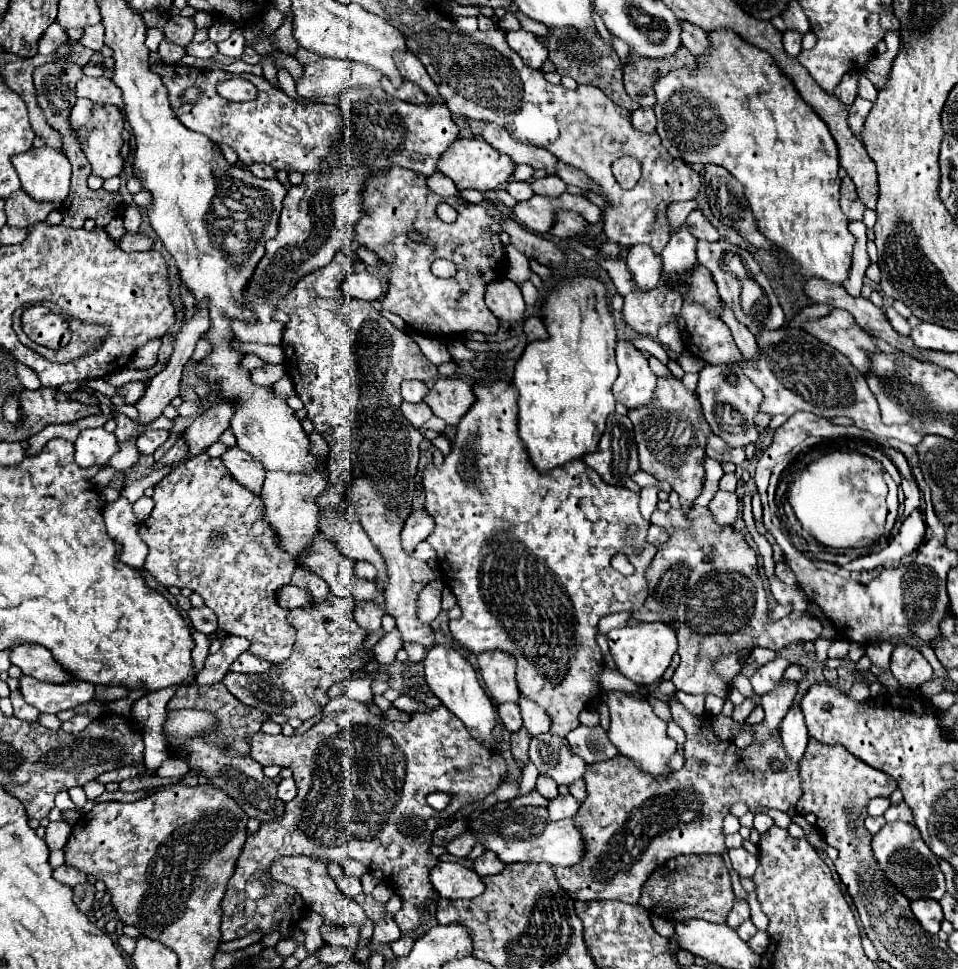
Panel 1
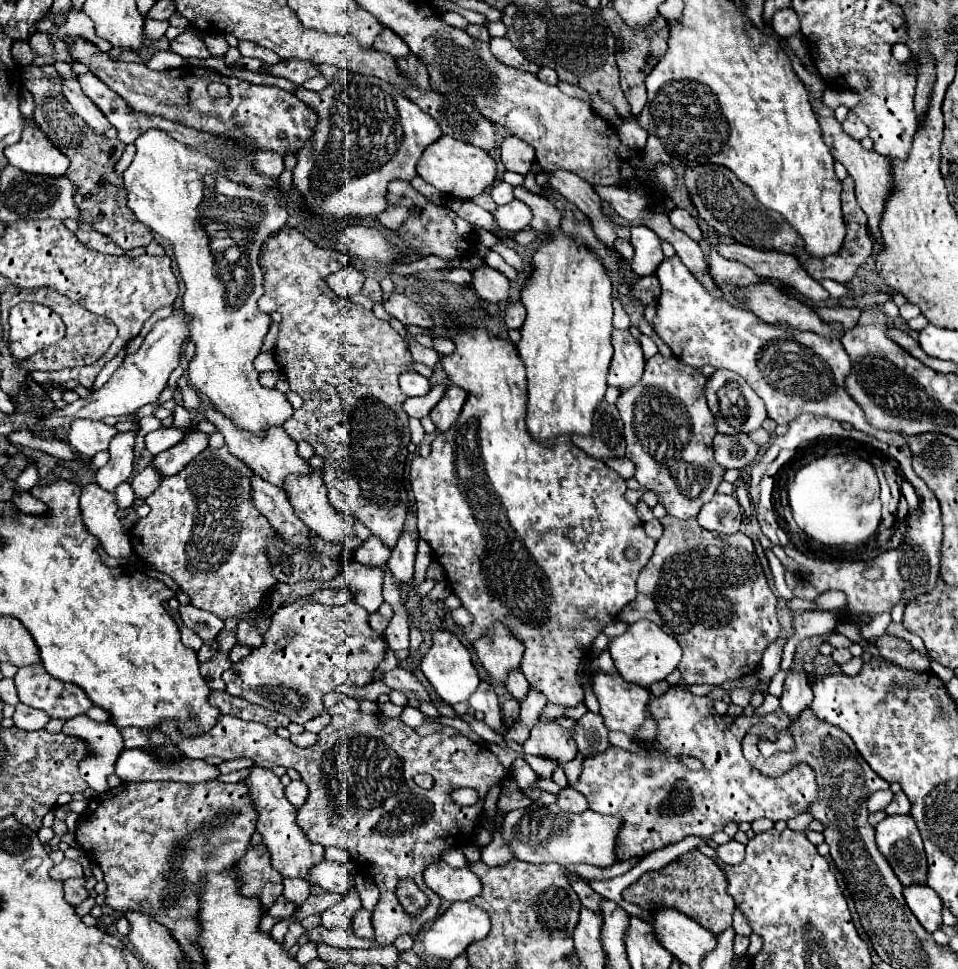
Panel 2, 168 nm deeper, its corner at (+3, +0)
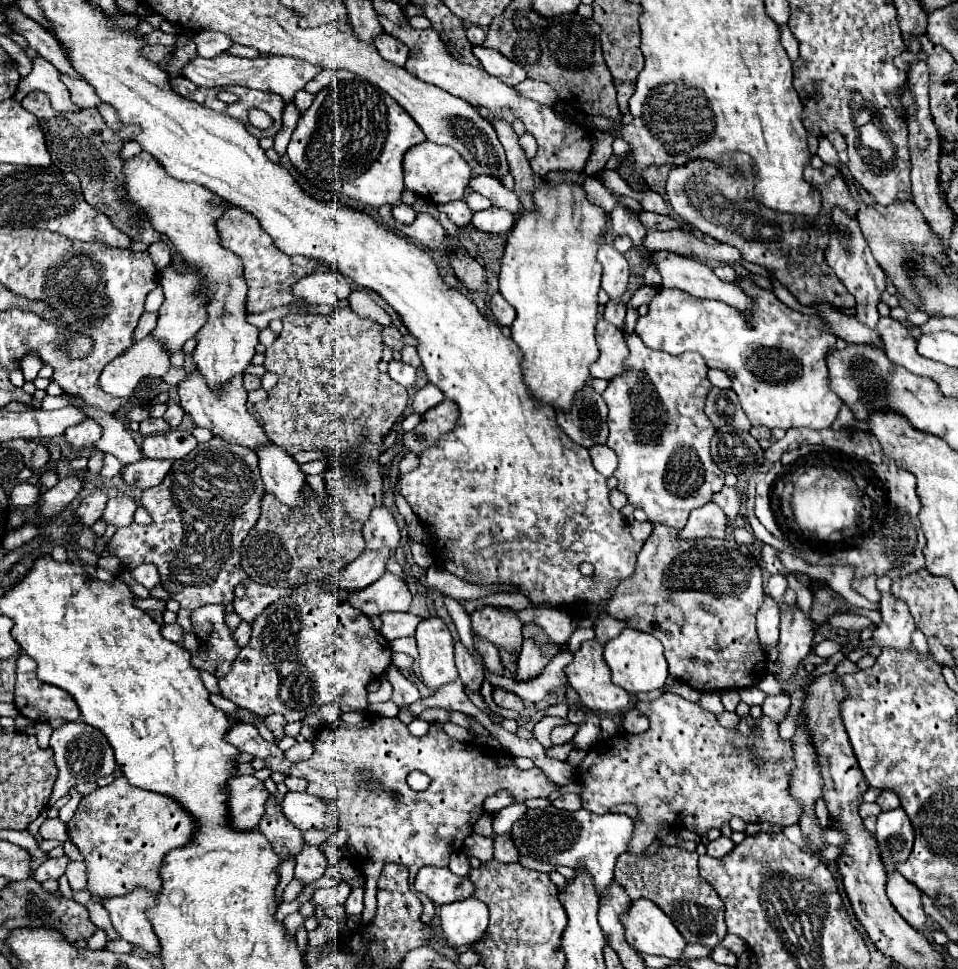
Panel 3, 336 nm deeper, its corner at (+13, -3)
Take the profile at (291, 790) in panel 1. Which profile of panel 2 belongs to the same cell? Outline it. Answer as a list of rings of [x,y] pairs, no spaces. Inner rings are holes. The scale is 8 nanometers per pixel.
[[[290,782],[286,788],[284,788],[284,794],[286,794],[286,800],[292,804],[292,806],[296,806],[296,808],[300,808],[302,804],[304,804],[304,800],[306,800],[306,794],[308,792],[308,788],[304,786],[304,782]]]

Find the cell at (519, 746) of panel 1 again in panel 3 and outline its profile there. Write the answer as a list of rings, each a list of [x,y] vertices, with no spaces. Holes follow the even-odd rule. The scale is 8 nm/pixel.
[[[528,637],[524,643],[522,643],[522,651],[520,651],[520,659],[518,659],[518,671],[511,673],[507,669],[501,672],[493,672],[495,675],[505,677],[518,677],[522,681],[528,681],[536,675],[540,675],[540,671],[550,663],[550,659],[554,655],[558,655],[558,647],[552,647],[552,645],[538,645],[538,641],[534,637]]]

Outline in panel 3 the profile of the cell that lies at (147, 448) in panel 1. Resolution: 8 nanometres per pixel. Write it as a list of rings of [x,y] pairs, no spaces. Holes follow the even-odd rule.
[[[170,429],[166,433],[150,435],[142,443],[142,453],[148,459],[170,459],[176,461],[184,455],[188,455],[198,441],[190,431],[180,431],[180,429]]]

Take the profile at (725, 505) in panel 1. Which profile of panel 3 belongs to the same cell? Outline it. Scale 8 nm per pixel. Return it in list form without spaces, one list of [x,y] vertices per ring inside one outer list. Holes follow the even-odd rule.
[[[706,503],[690,513],[688,523],[680,529],[680,539],[702,539],[702,537],[714,537],[722,539],[726,531],[726,517],[722,509],[718,509],[714,503]]]

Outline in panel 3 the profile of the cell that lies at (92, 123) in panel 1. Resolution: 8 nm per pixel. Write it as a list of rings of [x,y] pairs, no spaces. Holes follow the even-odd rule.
[[[38,55],[32,57],[32,73],[20,81],[14,97],[18,101],[22,101],[34,89],[44,91],[50,97],[56,111],[78,111],[80,109],[70,101],[70,93],[66,93],[66,85],[62,85],[62,81],[60,81],[60,71],[54,69],[54,65],[50,65],[50,61],[46,61],[44,57],[38,57]]]

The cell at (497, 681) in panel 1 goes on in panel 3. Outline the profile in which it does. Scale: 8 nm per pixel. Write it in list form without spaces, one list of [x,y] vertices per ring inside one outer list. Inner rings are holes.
[[[482,607],[470,613],[472,631],[476,637],[492,641],[496,647],[508,647],[520,651],[522,647],[522,627],[516,611],[506,607]]]

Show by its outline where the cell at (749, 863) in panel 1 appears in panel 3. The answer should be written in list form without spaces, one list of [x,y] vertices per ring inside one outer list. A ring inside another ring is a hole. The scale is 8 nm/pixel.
[[[720,835],[718,839],[706,843],[708,855],[710,855],[710,857],[716,857],[716,859],[718,859],[718,857],[724,857],[726,853],[730,853],[732,847],[734,847],[734,841],[732,841],[730,837],[724,837],[724,835]]]

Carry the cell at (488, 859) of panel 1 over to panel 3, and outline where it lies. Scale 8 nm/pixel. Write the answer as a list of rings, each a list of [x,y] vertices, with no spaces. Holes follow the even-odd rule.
[[[506,833],[506,835],[498,835],[494,839],[494,859],[500,861],[500,863],[516,863],[518,861],[518,849],[512,841],[512,835]]]

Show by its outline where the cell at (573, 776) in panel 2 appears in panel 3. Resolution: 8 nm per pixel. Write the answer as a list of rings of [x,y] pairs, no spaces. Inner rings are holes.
[[[586,711],[586,721],[578,725],[578,739],[574,745],[578,749],[592,749],[592,745],[598,741],[598,733],[600,733],[600,717],[592,711]]]

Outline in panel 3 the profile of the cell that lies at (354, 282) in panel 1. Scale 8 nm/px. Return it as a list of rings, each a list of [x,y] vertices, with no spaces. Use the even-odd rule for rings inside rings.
[[[316,271],[292,285],[292,295],[304,305],[334,305],[350,295],[348,281],[334,271]]]

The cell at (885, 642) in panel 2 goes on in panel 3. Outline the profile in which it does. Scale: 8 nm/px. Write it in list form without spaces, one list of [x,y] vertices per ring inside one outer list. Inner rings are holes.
[[[880,593],[880,613],[882,623],[874,631],[878,647],[896,647],[910,649],[914,633],[914,617],[908,611],[908,605],[892,593]]]

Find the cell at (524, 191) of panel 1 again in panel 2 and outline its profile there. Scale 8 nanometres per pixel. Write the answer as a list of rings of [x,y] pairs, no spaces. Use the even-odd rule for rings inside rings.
[[[500,182],[498,186],[492,186],[492,192],[490,192],[492,200],[502,206],[502,204],[510,204],[514,200],[514,186],[508,184],[508,182]]]

